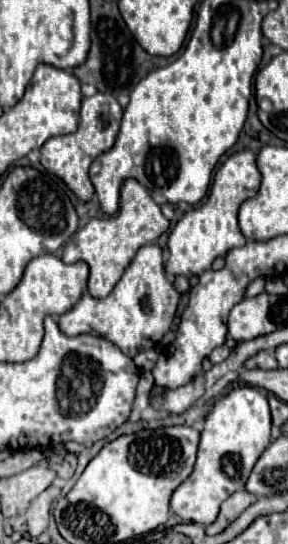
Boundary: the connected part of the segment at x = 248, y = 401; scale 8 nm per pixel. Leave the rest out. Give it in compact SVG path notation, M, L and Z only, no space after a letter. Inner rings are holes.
M239 385L235 387L229 395L221 397L213 411L207 415L205 419L205 429L201 431L201 443L199 443L199 453L197 453L197 463L193 473L175 489L173 497L171 497L171 509L189 523L201 523L201 525L211 525L221 509L221 503L235 493L237 489L245 489L247 477L253 469L253 465L257 463L257 459L261 457L261 453L269 447L271 443L271 411L269 411L269 403L267 397L257 389L257 387L249 387L249 385Z

